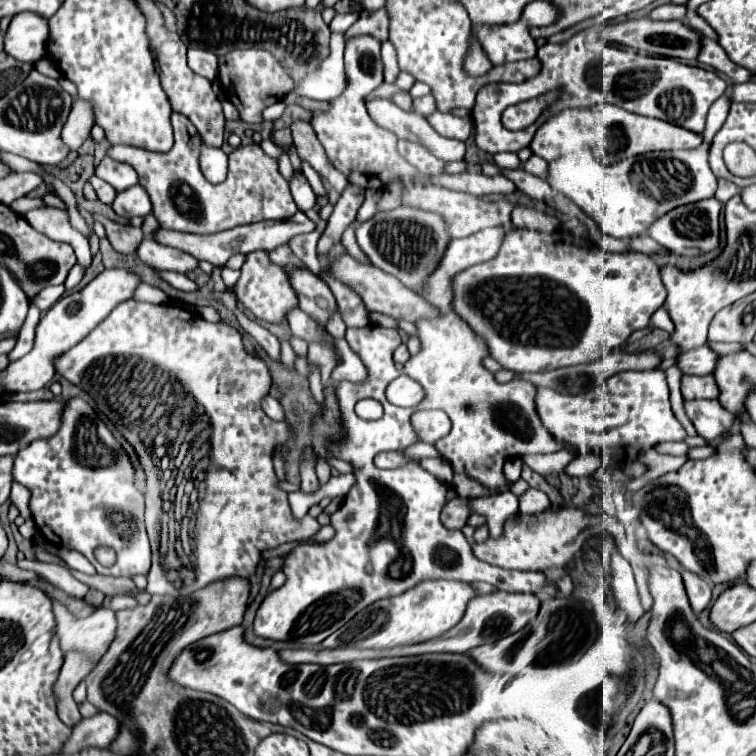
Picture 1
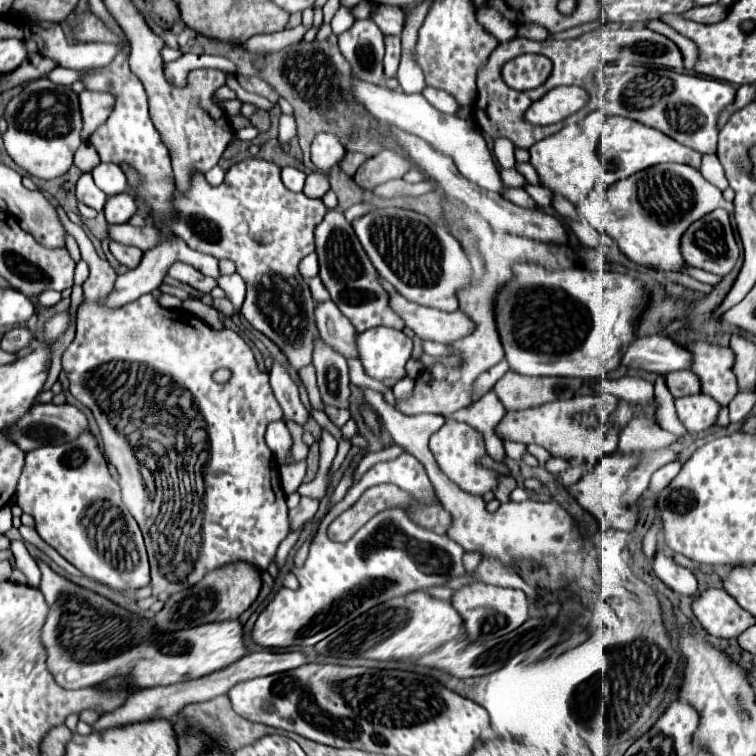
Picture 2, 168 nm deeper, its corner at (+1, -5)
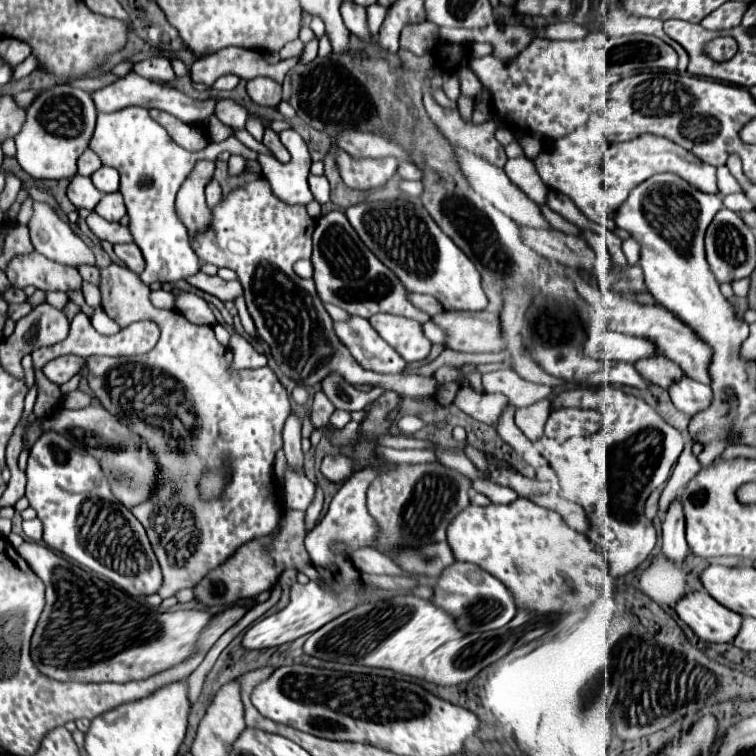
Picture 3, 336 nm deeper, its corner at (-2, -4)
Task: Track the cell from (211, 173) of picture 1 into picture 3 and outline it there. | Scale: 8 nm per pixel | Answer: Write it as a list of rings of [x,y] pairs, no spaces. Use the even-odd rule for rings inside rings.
[[[211,179],[209,181],[209,185],[205,189],[205,195],[207,195],[207,205],[209,207],[213,207],[221,199],[221,185],[219,185],[217,179]]]

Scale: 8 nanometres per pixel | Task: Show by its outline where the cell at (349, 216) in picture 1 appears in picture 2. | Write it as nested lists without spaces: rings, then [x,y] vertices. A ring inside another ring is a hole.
[[[310,254],[308,258],[302,258],[298,270],[300,270],[300,274],[302,274],[304,278],[314,278],[314,276],[318,276],[318,260],[316,260],[316,254]]]

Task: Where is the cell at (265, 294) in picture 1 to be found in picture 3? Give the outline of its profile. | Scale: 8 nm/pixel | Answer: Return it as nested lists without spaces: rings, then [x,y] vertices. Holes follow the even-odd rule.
[[[257,177],[255,181],[249,181],[231,193],[227,193],[213,209],[211,209],[211,225],[203,233],[195,233],[191,237],[191,247],[197,253],[197,257],[203,263],[213,263],[217,267],[227,267],[233,269],[243,285],[245,291],[245,301],[249,315],[255,321],[257,333],[261,339],[265,339],[271,347],[273,359],[277,361],[279,369],[293,381],[305,383],[305,385],[317,385],[321,383],[329,373],[341,373],[345,381],[351,385],[371,385],[371,387],[383,387],[389,391],[395,391],[399,395],[409,395],[409,397],[425,397],[425,395],[435,395],[437,391],[437,381],[433,377],[419,377],[419,375],[379,375],[375,371],[363,369],[351,353],[343,347],[343,343],[337,339],[333,331],[333,321],[329,313],[325,311],[323,303],[319,301],[319,295],[315,291],[313,279],[301,279],[293,271],[293,263],[299,259],[311,259],[311,235],[315,229],[315,219],[307,213],[305,205],[289,205],[277,199],[267,183],[265,177]]]

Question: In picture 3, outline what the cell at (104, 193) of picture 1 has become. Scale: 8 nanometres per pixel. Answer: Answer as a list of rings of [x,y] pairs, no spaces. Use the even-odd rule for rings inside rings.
[[[75,175],[67,187],[67,197],[71,199],[71,203],[75,207],[85,207],[85,209],[93,211],[97,207],[97,203],[101,201],[103,193],[91,183],[89,177]]]

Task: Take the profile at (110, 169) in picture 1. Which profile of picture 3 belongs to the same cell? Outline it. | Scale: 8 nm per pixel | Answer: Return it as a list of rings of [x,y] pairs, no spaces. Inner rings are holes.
[[[107,165],[99,167],[99,169],[91,175],[91,179],[93,179],[95,187],[97,187],[101,193],[115,193],[115,191],[119,191],[119,173],[117,173],[117,169],[113,169],[113,167],[107,167]]]

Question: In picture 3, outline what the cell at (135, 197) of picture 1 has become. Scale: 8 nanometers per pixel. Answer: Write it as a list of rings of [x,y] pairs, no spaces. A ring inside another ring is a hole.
[[[109,193],[99,201],[99,205],[95,207],[95,213],[99,213],[107,221],[119,221],[127,213],[125,209],[127,207],[123,203],[123,195],[121,193]]]

